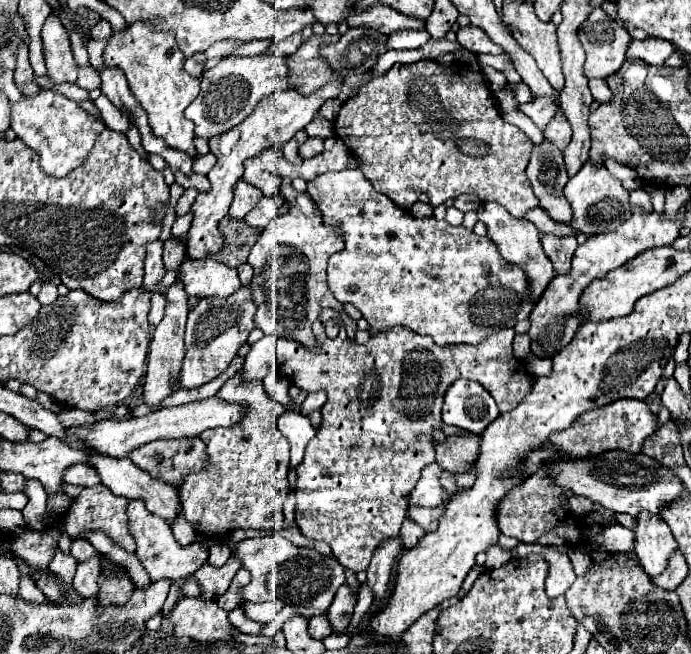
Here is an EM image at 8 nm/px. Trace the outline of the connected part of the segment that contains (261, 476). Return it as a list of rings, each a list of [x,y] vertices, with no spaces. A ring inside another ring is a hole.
[[[242,372],[236,374],[232,380],[228,380],[222,390],[218,392],[218,398],[222,400],[234,400],[238,404],[248,406],[248,414],[242,422],[230,426],[230,428],[212,428],[200,434],[202,442],[206,444],[208,454],[208,466],[202,472],[188,474],[182,484],[182,508],[186,520],[194,526],[196,534],[208,540],[220,540],[228,536],[228,532],[238,528],[254,528],[254,530],[280,530],[284,526],[284,500],[290,492],[290,484],[286,480],[288,464],[290,464],[290,444],[286,436],[278,428],[278,418],[284,412],[282,406],[266,396],[266,390],[262,382],[246,384],[242,382]]]

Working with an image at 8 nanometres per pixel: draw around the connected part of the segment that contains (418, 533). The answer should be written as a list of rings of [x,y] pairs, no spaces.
[[[408,518],[404,520],[402,530],[400,530],[400,538],[402,538],[406,550],[414,548],[414,544],[418,544],[418,540],[420,540],[424,534],[426,534],[426,532],[424,532],[414,520],[408,520]]]

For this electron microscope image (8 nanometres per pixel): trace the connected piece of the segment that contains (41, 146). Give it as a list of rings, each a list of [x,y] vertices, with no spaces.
[[[40,90],[36,96],[12,104],[12,128],[26,146],[40,154],[40,166],[52,176],[66,176],[80,166],[94,146],[96,136],[106,128],[102,120],[88,116],[74,100],[68,100],[50,90]]]

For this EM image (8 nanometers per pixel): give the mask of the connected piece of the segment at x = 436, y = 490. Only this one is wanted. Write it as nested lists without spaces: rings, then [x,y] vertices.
[[[434,462],[422,470],[422,478],[418,480],[416,488],[410,492],[410,506],[438,506],[444,502],[448,494],[444,494],[440,486],[440,466]]]

